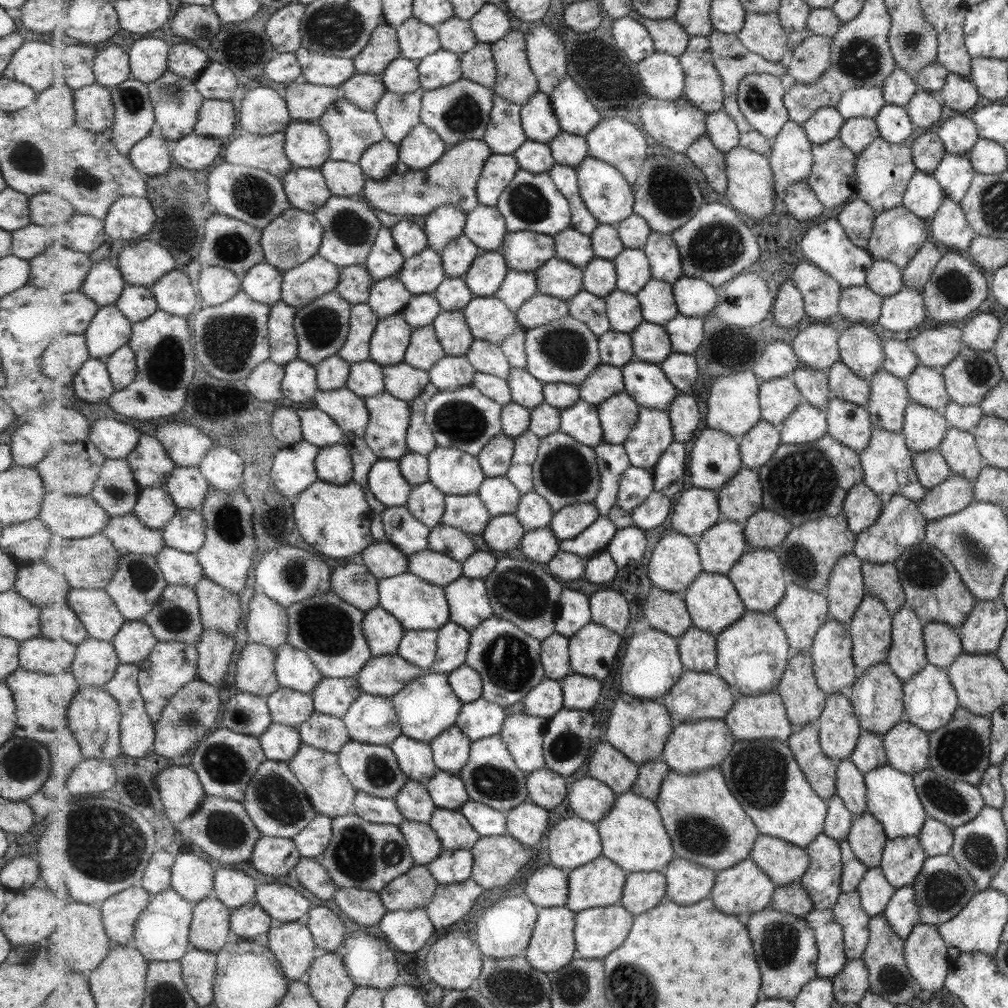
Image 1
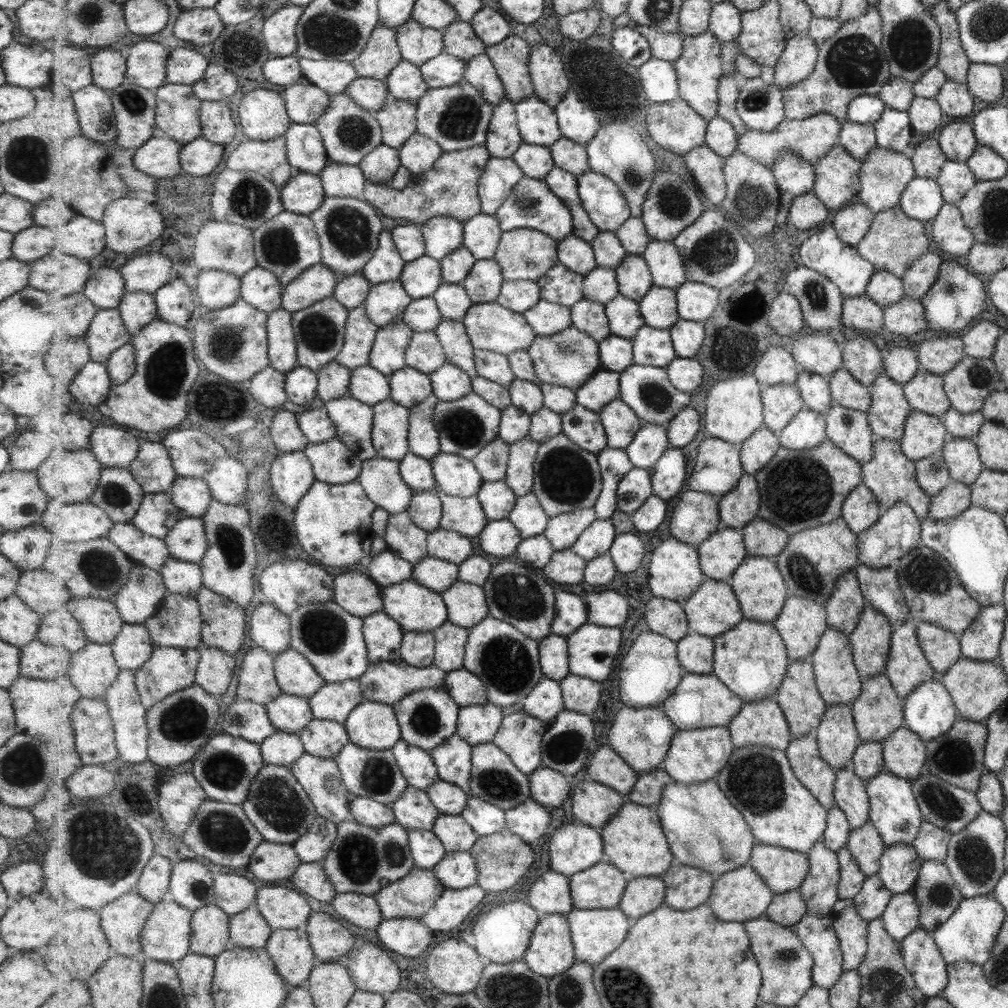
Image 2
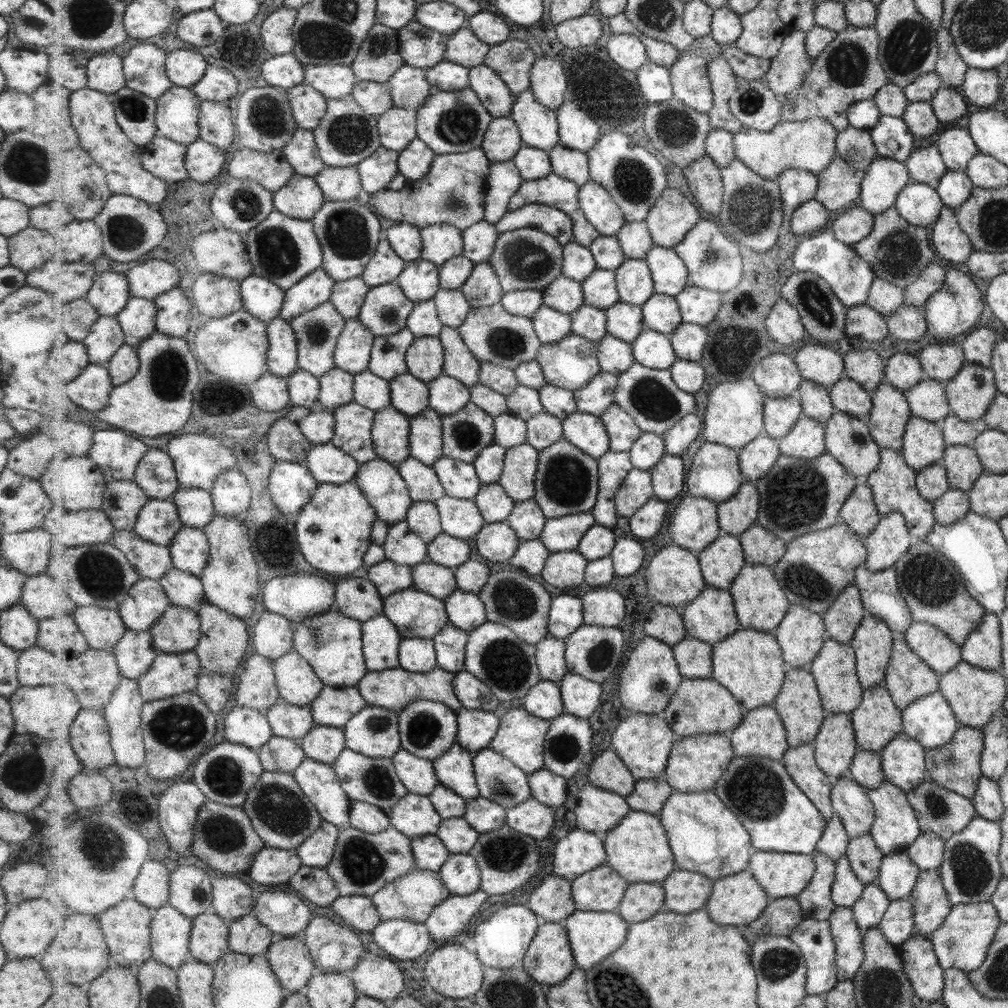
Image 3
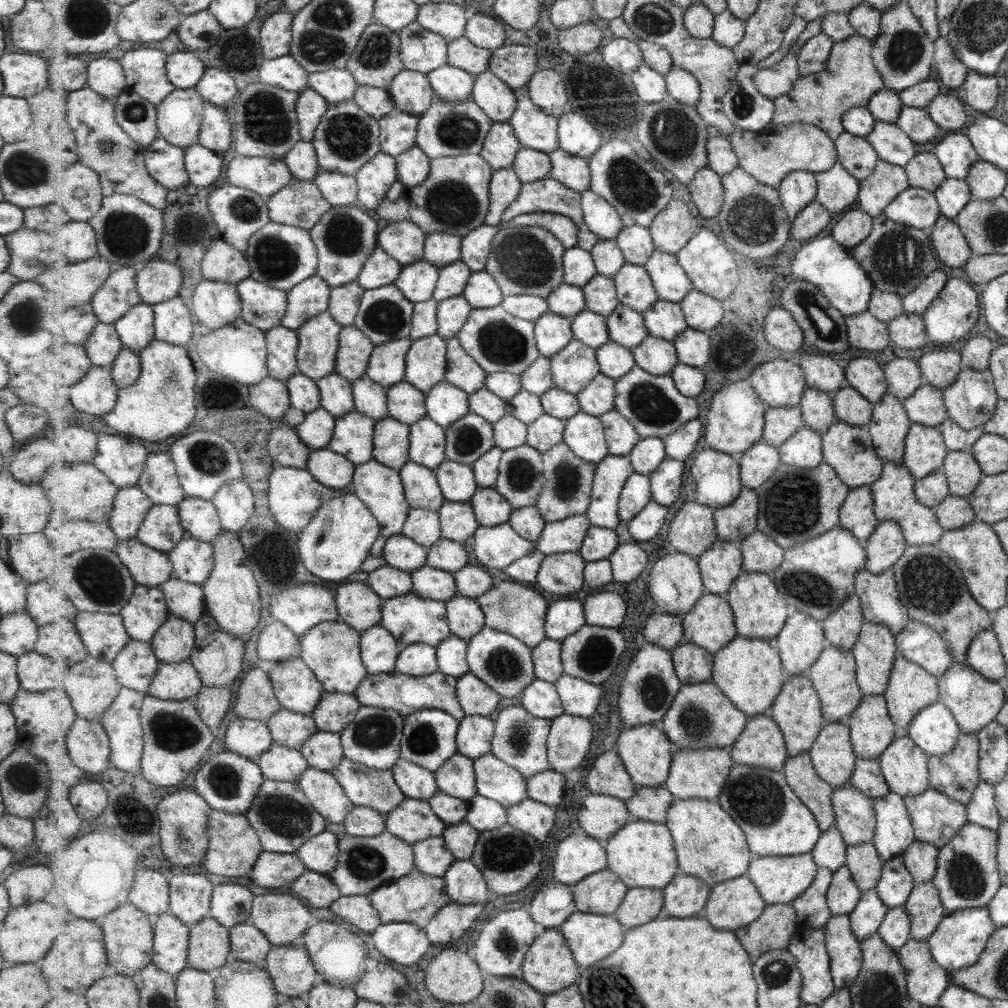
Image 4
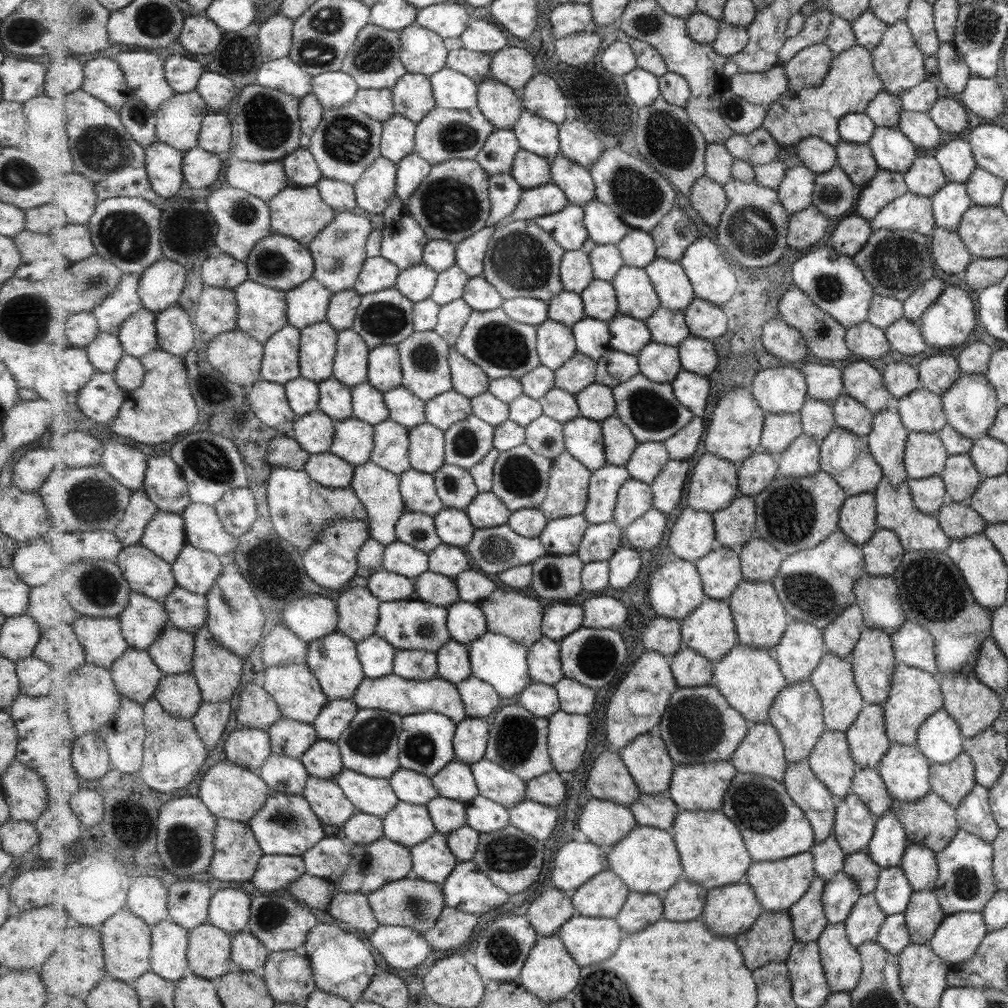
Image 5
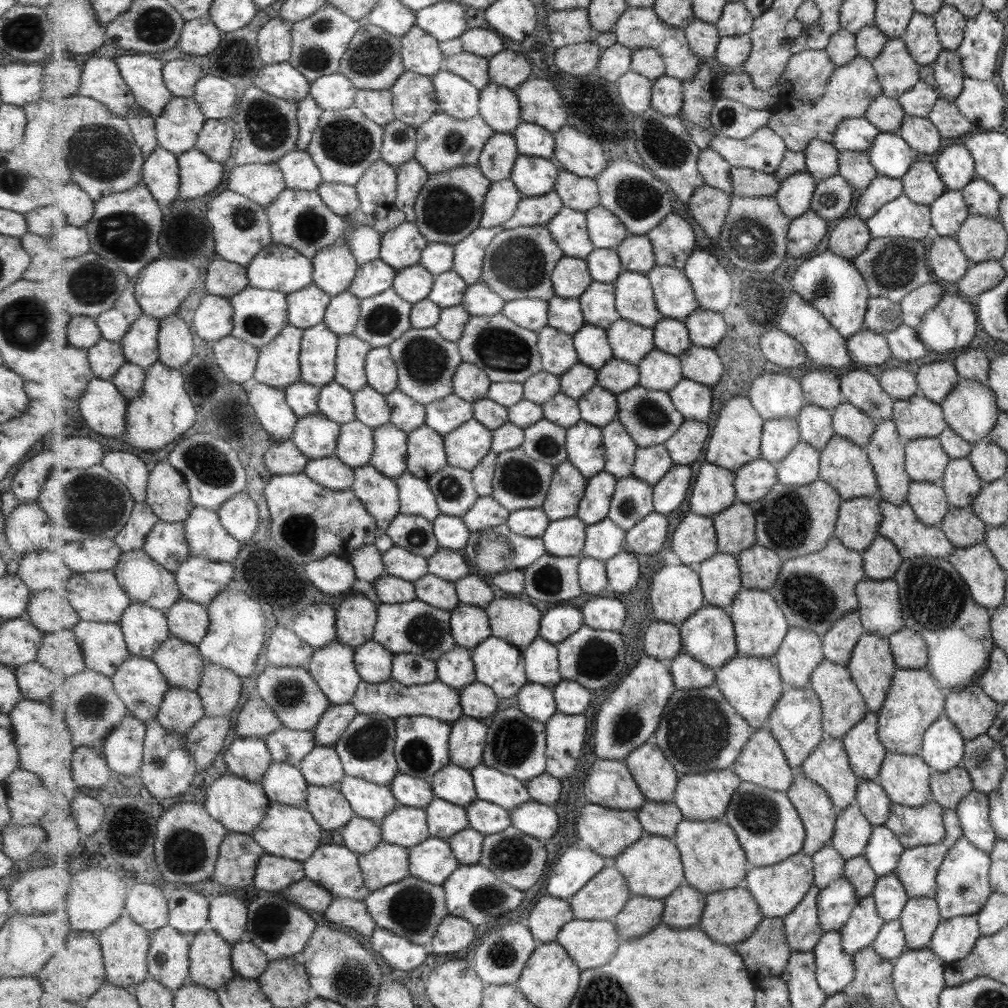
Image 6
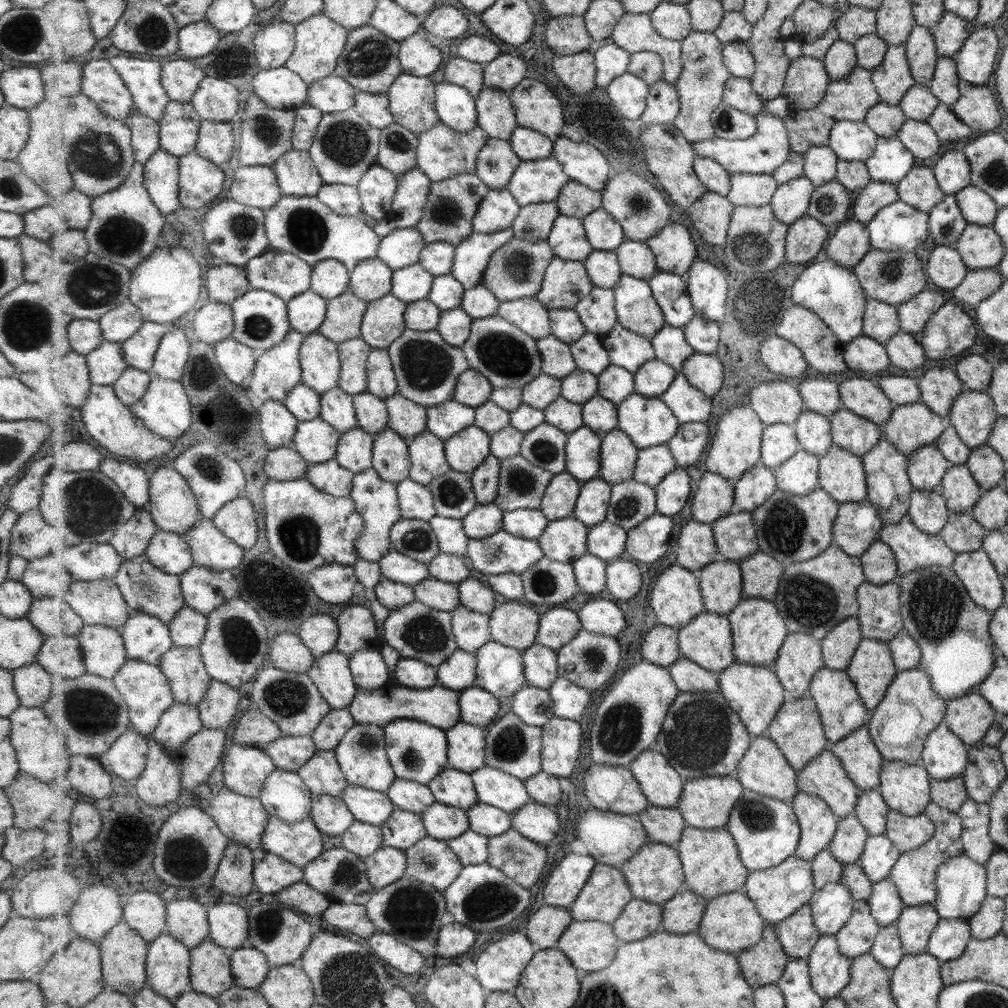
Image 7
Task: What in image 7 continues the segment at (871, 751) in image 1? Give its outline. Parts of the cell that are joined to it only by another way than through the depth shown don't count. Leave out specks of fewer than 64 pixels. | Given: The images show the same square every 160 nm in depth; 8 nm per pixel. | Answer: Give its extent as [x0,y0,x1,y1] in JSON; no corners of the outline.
[853,789,888,835]

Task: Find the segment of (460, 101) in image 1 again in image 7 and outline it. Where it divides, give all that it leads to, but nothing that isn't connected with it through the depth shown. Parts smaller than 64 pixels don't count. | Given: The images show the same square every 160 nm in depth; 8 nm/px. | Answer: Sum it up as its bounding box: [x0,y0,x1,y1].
[418,121,490,183]

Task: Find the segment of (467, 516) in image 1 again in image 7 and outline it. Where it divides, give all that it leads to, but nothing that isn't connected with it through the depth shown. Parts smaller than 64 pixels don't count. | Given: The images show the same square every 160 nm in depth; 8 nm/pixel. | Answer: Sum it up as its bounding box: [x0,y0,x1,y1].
[430,515,470,555]

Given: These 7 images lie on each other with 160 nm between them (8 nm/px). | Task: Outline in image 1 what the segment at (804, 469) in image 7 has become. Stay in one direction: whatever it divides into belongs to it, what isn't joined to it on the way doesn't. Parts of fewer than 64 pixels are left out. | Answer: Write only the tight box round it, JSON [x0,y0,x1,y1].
[780,401,828,444]

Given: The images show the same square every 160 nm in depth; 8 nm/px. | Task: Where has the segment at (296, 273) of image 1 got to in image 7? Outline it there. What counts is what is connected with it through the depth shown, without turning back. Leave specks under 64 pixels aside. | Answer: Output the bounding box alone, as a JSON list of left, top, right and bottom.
[288,288,328,335]

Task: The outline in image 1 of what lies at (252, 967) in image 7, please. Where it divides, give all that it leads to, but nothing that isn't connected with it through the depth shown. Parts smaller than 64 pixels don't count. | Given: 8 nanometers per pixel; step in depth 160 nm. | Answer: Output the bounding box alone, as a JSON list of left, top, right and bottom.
[231,902,276,941]

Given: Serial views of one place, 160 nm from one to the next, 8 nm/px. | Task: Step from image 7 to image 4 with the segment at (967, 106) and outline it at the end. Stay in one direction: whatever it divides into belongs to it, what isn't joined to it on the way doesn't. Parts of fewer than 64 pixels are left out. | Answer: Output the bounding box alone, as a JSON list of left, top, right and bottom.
[957,70,998,112]

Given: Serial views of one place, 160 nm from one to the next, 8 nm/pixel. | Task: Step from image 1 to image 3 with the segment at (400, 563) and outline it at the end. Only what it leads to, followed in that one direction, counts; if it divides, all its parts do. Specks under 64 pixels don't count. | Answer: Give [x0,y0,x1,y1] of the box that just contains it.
[368,558,414,599]

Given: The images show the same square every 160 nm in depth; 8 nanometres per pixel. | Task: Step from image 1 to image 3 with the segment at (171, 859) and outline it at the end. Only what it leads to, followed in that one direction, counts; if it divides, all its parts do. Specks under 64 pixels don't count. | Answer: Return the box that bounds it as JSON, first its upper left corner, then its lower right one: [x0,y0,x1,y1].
[132,860,172,911]

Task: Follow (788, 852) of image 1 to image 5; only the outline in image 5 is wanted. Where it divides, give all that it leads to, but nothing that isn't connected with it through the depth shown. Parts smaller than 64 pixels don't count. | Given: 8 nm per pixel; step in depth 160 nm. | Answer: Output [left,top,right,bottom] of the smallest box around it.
[747,851,816,911]

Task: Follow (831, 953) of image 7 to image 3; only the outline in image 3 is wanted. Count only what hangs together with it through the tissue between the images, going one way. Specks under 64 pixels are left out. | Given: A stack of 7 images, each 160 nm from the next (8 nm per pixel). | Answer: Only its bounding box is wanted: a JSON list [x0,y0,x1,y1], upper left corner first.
[828,907,863,982]

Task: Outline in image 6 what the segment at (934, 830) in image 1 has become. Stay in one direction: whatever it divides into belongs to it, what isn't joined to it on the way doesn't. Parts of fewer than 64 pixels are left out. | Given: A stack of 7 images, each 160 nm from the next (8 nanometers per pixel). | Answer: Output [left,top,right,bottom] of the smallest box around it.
[893,808,962,899]

